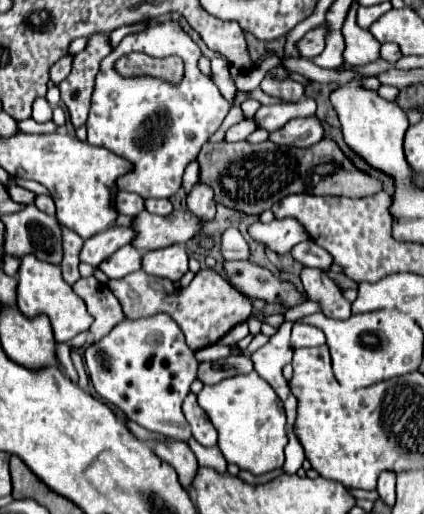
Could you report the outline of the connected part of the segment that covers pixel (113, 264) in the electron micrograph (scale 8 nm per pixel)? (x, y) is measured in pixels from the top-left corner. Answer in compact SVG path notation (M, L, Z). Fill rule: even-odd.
M128 245L128 247L120 247L120 251L116 251L110 259L100 263L98 269L108 279L122 279L124 275L138 271L140 263L142 263L142 253L138 249L134 249L132 245Z

